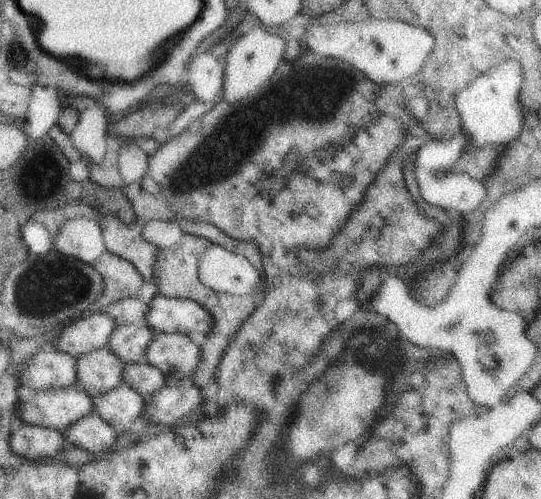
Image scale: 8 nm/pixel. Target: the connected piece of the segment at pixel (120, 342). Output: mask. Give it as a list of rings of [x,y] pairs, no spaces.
[[[123,323],[116,326],[104,348],[114,356],[118,356],[125,364],[144,363],[146,348],[154,340],[154,334],[155,332],[142,323]]]

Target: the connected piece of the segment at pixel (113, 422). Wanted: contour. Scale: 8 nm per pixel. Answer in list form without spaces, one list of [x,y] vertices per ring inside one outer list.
[[[124,384],[91,397],[94,400],[92,413],[100,416],[110,426],[124,431],[129,431],[132,422],[138,420],[146,408],[144,397]]]

